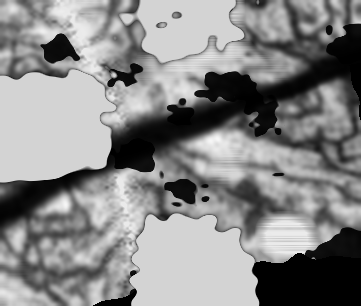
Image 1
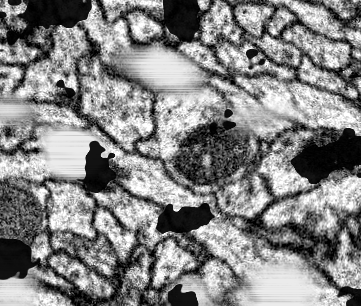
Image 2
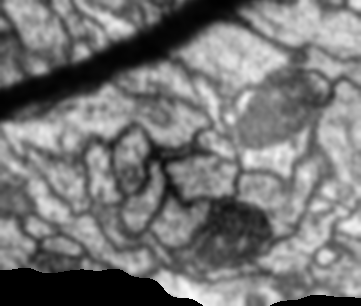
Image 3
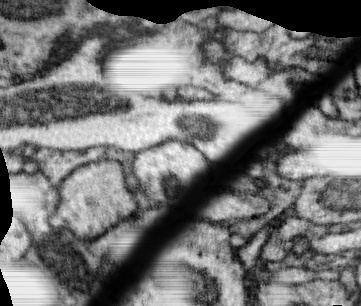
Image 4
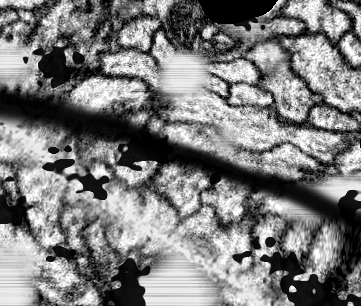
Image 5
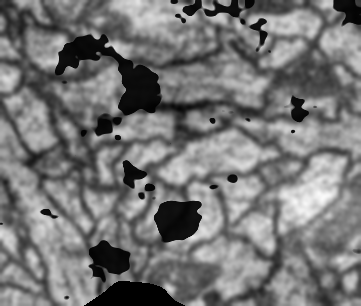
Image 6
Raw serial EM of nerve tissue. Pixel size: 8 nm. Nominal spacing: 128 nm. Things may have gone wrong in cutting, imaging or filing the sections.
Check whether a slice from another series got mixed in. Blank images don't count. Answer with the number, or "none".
4

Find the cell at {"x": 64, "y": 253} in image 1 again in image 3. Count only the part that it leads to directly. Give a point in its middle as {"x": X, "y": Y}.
{"x": 62, "y": 246}

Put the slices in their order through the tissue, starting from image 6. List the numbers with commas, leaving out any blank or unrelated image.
6, 5, 3, 2, 1

